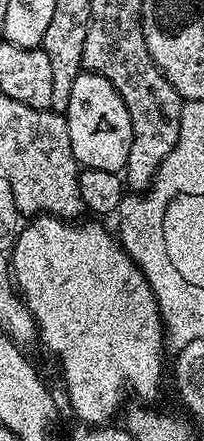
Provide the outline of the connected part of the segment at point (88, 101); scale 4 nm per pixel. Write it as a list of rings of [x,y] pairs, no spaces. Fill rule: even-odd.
[[[81,73],[71,84],[71,100],[64,116],[71,136],[71,152],[82,167],[103,168],[106,172],[124,171],[131,152],[131,116],[111,80],[101,74]]]

